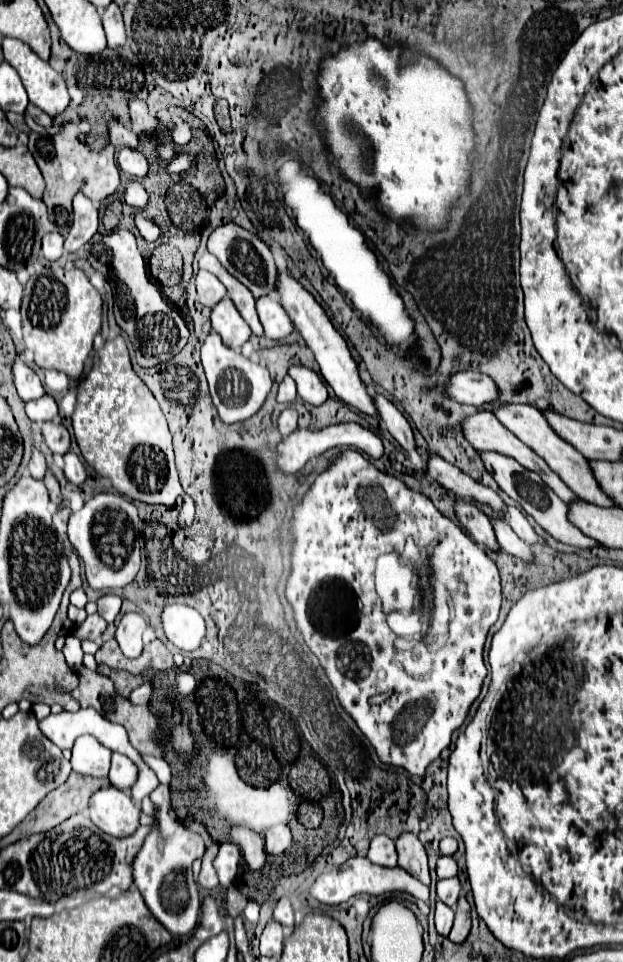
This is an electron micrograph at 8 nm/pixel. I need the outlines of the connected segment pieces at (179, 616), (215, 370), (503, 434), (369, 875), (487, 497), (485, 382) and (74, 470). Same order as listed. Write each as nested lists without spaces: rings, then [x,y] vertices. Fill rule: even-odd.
[[[186,604],[164,606],[162,628],[164,628],[164,634],[168,636],[168,640],[184,652],[196,650],[206,632],[204,618]]]
[[[210,332],[202,344],[202,364],[204,364],[208,384],[210,384],[214,406],[226,424],[248,420],[264,404],[272,388],[272,378],[268,370],[262,364],[256,364],[244,358],[240,352],[224,346],[216,332]]]
[[[480,410],[480,412],[476,412],[476,414],[472,414],[472,416],[468,416],[468,418],[464,418],[462,420],[462,434],[464,434],[464,438],[476,448],[476,450],[492,450],[492,452],[500,452],[500,454],[506,454],[506,456],[512,456],[514,460],[518,460],[524,468],[528,468],[528,470],[532,470],[532,472],[536,472],[542,480],[544,480],[544,484],[548,486],[548,488],[552,488],[552,492],[556,492],[556,496],[560,496],[564,502],[572,502],[576,496],[574,496],[574,492],[570,492],[568,490],[568,486],[548,468],[548,464],[538,456],[538,454],[534,454],[526,444],[522,444],[512,432],[508,432],[500,422],[498,422],[498,418],[492,414],[492,412],[486,412],[486,410]]]
[[[350,858],[346,860],[342,866],[330,870],[330,872],[324,872],[316,878],[316,882],[312,884],[310,888],[310,894],[322,902],[322,904],[328,904],[328,906],[336,906],[336,904],[342,904],[346,902],[348,898],[356,896],[356,894],[372,894],[372,896],[380,896],[384,892],[394,892],[394,890],[402,890],[402,892],[408,892],[412,896],[416,896],[418,900],[424,900],[428,902],[428,886],[426,884],[420,884],[420,880],[416,880],[412,874],[404,872],[402,868],[384,868],[384,866],[378,866],[378,864],[372,864],[368,858]]]
[[[430,454],[428,462],[426,462],[426,468],[428,468],[426,474],[430,478],[434,478],[444,488],[452,490],[456,496],[466,498],[466,500],[478,500],[482,504],[492,506],[494,510],[500,510],[500,512],[506,510],[506,504],[502,502],[502,498],[494,490],[478,484],[476,480],[466,476],[460,468],[448,464],[444,458],[440,458],[436,454]]]
[[[466,370],[450,376],[444,386],[444,396],[460,404],[472,404],[480,408],[484,402],[492,402],[498,396],[498,388],[490,376]]]
[[[68,452],[64,456],[64,462],[66,462],[64,474],[66,474],[68,482],[72,482],[74,486],[82,486],[86,482],[86,470],[84,470],[84,464],[80,462],[80,458],[74,452]]]

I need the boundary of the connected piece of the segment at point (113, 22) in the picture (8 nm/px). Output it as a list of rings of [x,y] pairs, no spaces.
[[[112,2],[104,12],[102,12],[102,26],[108,38],[110,48],[118,48],[126,42],[126,32],[124,32],[124,20],[122,12],[116,2]]]

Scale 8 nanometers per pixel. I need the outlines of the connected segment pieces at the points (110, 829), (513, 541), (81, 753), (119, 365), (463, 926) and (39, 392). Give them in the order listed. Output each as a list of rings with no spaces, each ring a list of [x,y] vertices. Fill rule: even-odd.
[[[102,788],[90,796],[90,820],[110,836],[130,836],[138,828],[138,818],[140,810],[124,790]]]
[[[494,518],[492,520],[492,528],[494,528],[494,534],[496,534],[496,540],[500,544],[500,548],[508,554],[514,554],[514,556],[520,556],[528,562],[532,562],[532,552],[530,552],[530,546],[526,542],[522,542],[514,532],[512,528],[506,524],[504,518]]]
[[[80,736],[72,748],[72,770],[94,778],[108,778],[110,754],[112,752],[92,736]]]
[[[122,336],[106,340],[94,354],[90,374],[78,384],[72,428],[84,460],[100,476],[110,478],[120,494],[148,504],[174,504],[182,494],[166,418],[148,386],[132,370]],[[138,448],[140,464],[132,464],[132,454]]]
[[[460,896],[458,900],[458,908],[456,908],[456,920],[454,920],[454,926],[452,926],[452,932],[450,932],[450,940],[452,942],[464,942],[466,936],[470,932],[470,904],[466,900],[466,896]]]
[[[16,362],[12,372],[14,372],[14,384],[16,384],[16,390],[18,390],[18,396],[24,402],[36,400],[38,396],[44,396],[46,394],[44,388],[42,388],[42,384],[40,384],[38,374],[32,368],[28,368],[26,364]]]

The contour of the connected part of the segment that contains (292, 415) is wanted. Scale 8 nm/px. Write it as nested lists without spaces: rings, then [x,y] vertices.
[[[292,406],[282,410],[280,416],[278,416],[278,430],[280,430],[280,434],[288,436],[288,432],[294,432],[296,430],[296,420],[298,420],[298,412]]]

